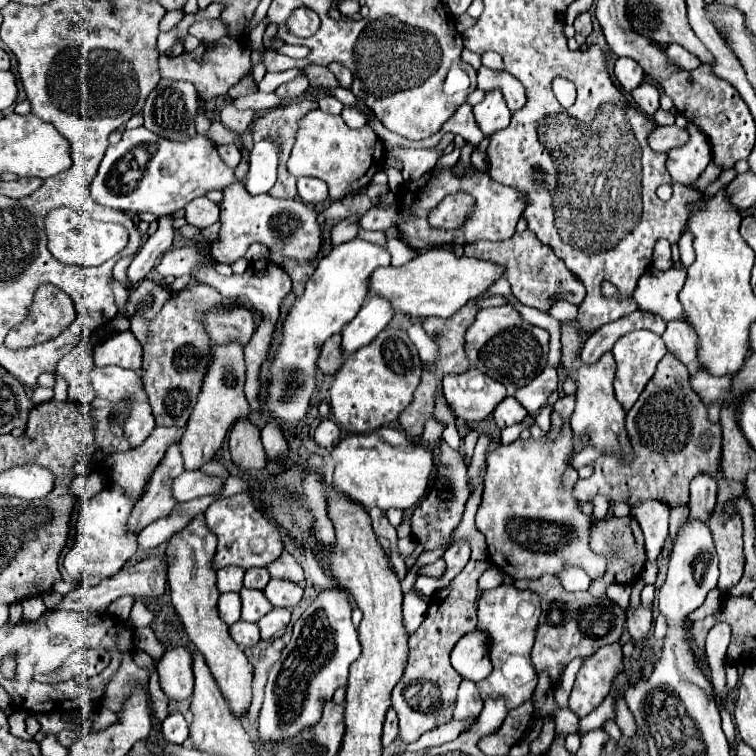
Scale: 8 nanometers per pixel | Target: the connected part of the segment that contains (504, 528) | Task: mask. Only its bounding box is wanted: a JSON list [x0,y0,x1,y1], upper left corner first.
[476,395,608,579]

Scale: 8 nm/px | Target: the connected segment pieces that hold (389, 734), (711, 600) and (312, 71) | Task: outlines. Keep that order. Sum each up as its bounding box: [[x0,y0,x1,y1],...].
[[382,707,398,745],[688,588,722,622],[304,65,339,88]]

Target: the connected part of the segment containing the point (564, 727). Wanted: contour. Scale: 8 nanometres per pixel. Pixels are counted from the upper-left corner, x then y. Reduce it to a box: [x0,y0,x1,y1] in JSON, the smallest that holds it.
[554,709,578,737]

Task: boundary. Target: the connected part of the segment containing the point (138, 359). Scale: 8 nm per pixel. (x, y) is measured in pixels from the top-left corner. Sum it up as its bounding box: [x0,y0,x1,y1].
[94,331,142,371]

